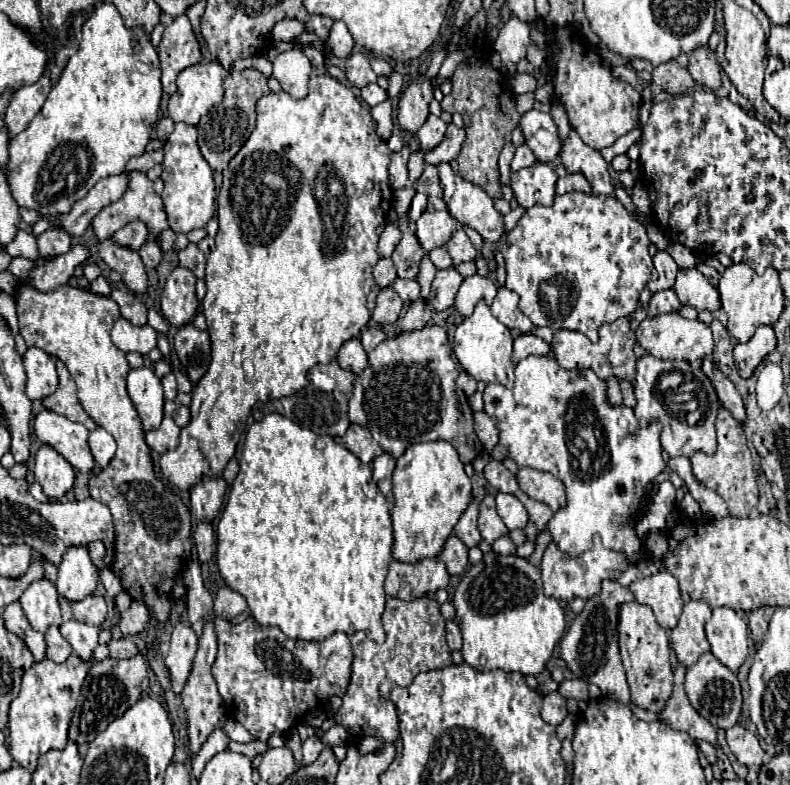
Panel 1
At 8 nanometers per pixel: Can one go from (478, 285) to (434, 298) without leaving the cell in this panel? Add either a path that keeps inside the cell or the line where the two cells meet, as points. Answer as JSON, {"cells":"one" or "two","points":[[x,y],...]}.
{"cells":"two","points":[[453,308],[456,299],[456,294],[458,294],[458,290],[460,289],[462,282],[464,281],[464,277]]}

